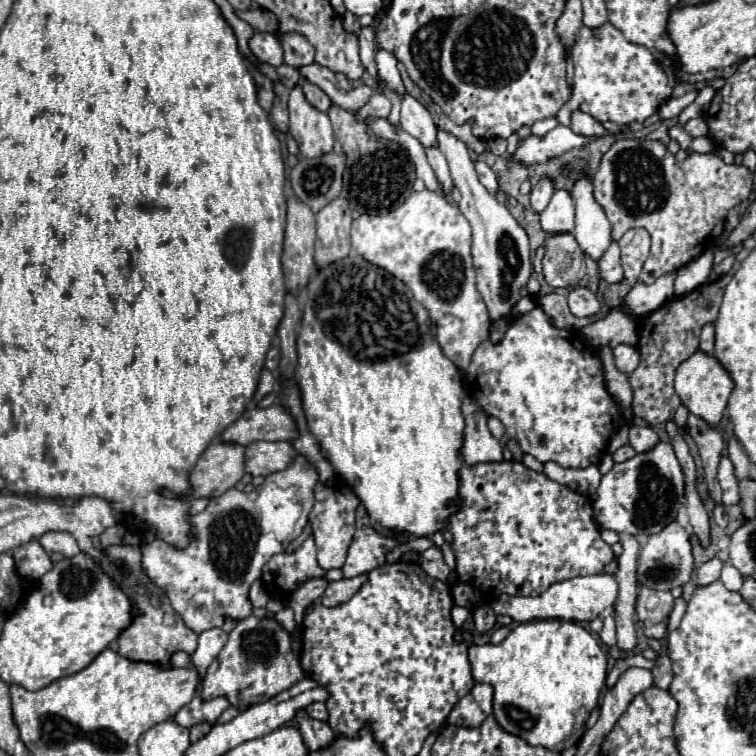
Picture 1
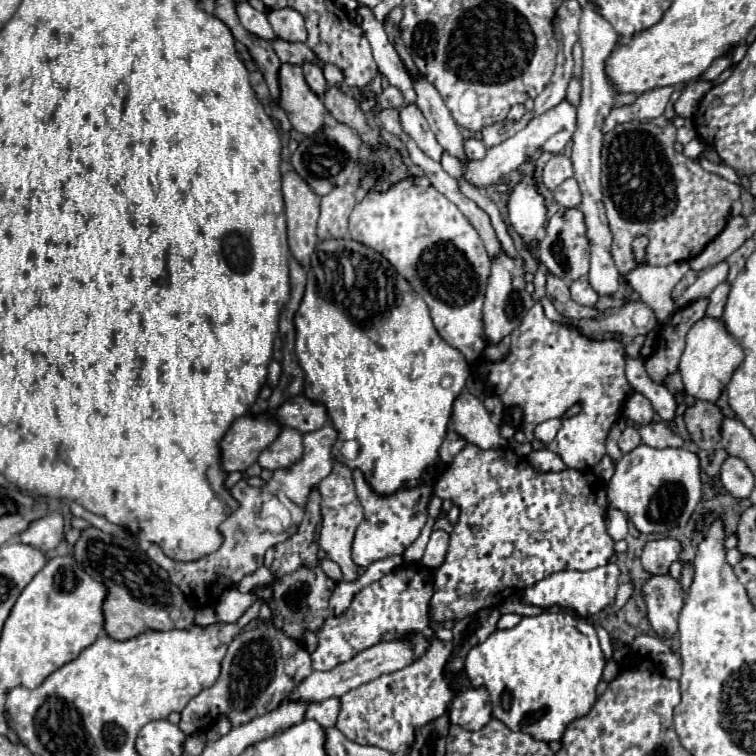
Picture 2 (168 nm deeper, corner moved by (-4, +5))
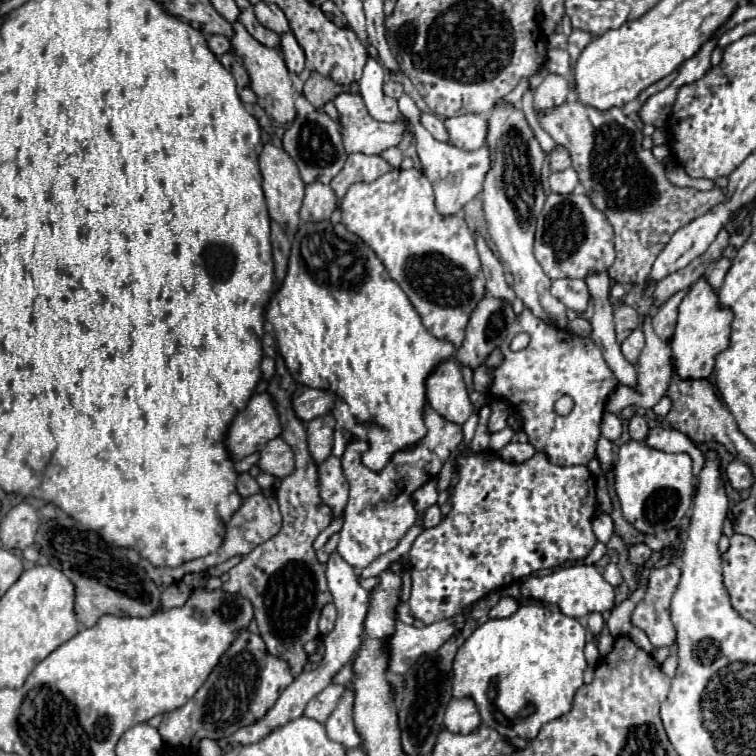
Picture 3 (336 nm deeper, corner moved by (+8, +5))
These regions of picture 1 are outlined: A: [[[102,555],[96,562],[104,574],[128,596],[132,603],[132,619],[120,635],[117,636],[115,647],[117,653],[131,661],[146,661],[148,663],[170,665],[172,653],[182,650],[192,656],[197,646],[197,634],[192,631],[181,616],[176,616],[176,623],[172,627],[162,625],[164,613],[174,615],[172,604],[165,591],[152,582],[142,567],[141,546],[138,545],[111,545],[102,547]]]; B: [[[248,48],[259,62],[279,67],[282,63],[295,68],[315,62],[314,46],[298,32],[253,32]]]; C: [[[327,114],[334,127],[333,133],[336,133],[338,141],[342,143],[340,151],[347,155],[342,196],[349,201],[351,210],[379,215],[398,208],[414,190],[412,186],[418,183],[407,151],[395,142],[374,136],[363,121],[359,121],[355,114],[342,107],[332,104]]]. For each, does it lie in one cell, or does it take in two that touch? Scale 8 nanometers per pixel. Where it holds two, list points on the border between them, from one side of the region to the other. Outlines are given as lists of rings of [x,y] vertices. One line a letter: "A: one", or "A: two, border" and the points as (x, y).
A: one
B: two, border (275, 34), (283, 53), (284, 62)
C: one

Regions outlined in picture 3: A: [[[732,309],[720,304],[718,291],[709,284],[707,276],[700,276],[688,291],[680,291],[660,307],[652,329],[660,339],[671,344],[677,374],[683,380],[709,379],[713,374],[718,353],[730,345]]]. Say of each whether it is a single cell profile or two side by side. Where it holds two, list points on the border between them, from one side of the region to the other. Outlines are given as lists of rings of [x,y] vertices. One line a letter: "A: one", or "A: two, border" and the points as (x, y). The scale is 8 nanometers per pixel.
A: two, border (686, 291), (679, 303), (675, 327), (669, 341)

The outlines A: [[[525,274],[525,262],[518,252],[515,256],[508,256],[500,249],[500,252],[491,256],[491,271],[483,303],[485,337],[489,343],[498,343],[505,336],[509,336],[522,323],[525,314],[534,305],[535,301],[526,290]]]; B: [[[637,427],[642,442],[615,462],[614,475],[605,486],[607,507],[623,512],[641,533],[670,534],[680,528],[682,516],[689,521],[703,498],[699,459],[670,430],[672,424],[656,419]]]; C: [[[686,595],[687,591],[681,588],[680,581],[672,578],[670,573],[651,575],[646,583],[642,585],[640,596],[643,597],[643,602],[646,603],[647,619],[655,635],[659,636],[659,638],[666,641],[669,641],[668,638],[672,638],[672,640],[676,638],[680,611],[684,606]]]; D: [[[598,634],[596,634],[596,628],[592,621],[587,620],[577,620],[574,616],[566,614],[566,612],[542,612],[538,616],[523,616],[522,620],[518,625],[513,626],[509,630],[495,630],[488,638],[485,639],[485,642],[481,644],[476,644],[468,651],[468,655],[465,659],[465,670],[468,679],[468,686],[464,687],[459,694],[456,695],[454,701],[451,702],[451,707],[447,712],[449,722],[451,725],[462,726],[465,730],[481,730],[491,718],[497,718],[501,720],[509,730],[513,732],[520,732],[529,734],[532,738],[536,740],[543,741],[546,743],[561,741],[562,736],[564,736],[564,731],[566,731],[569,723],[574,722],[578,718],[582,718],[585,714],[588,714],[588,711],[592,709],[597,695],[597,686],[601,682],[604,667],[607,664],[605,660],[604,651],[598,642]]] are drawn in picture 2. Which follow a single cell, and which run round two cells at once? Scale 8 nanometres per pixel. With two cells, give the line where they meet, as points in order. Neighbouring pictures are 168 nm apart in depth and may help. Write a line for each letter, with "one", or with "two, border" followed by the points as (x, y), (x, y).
A: one
B: two, border (641, 444), (645, 443), (659, 448), (684, 446)
C: one
D: two, border (468, 685), (481, 685), (487, 691), (491, 700), (491, 714), (493, 717)

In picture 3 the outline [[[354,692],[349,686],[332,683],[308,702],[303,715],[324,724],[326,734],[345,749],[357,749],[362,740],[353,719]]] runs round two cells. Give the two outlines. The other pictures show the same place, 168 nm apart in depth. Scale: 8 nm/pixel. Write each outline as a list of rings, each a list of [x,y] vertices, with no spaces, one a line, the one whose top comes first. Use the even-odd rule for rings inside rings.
[[[332,683],[324,688],[320,694],[314,696],[308,702],[303,715],[312,718],[321,724],[325,724],[332,714],[332,711],[338,706],[340,697],[343,696],[346,686]]]
[[[346,686],[343,696],[338,701],[338,706],[332,711],[324,727],[326,734],[333,742],[344,745],[345,749],[357,749],[362,740],[356,731],[353,719],[354,692]]]

